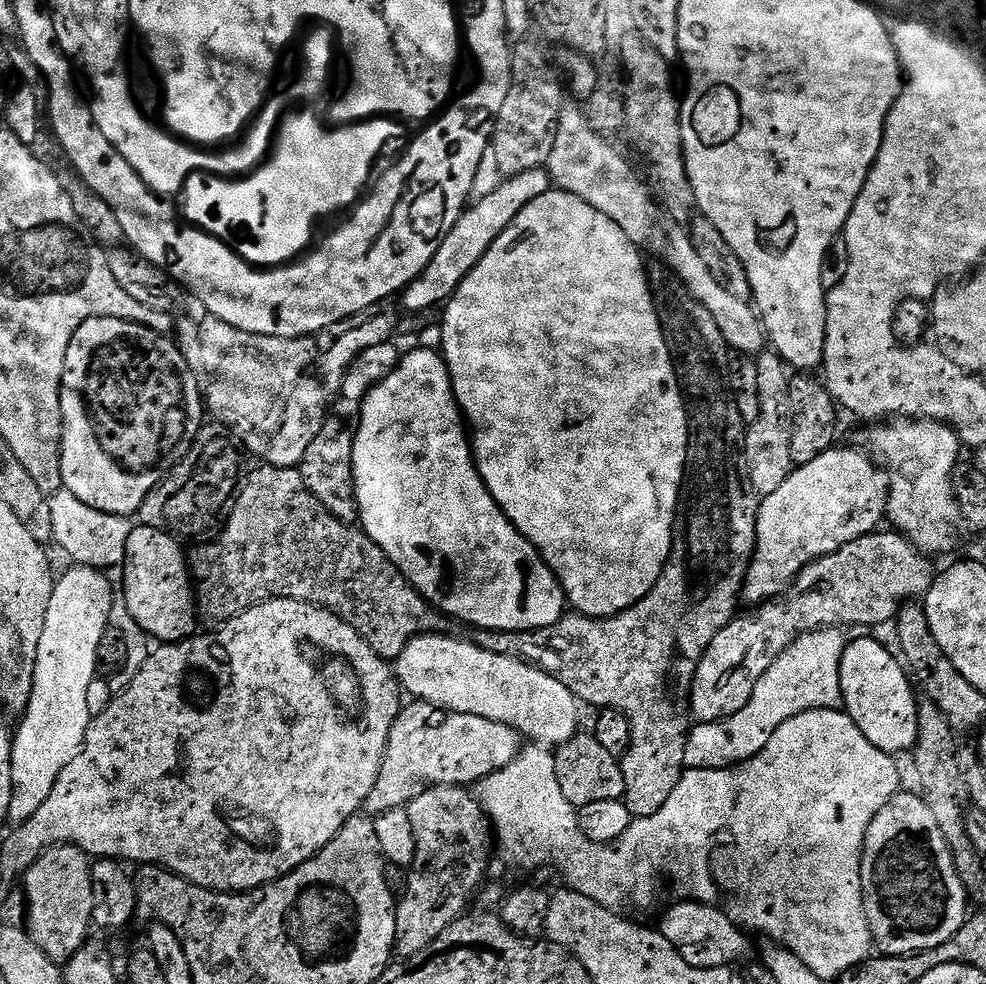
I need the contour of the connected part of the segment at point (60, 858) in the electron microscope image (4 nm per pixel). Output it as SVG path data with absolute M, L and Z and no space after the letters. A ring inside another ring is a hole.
M58 844L55 848L45 848L44 853L28 867L22 877L22 888L28 895L28 924L26 930L32 940L54 962L67 962L85 947L88 928L93 927L94 886L92 885L93 861L87 852L75 844Z

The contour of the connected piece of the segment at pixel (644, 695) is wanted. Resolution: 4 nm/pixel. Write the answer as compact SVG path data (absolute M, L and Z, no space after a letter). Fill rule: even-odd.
M652 262L647 265L646 271L648 273L648 282L652 286L652 299L656 301L656 312L660 315L660 325L664 331L668 349L672 351L672 358L676 362L676 376L680 379L680 388L684 392L684 398L688 406L688 467L686 469L686 508L688 504L688 521L684 524L684 541L682 541L681 544L679 541L679 543L673 547L672 555L669 556L666 566L662 570L659 582L652 587L652 592L646 594L646 598L639 600L633 608L628 608L625 612L621 612L619 616L597 618L595 616L565 614L561 616L558 624L550 626L549 628L536 628L532 632L493 632L491 630L476 630L473 631L470 636L472 643L477 644L482 650L490 650L490 654L502 654L506 658L514 658L515 660L521 659L527 663L533 664L535 668L541 668L546 674L558 678L558 682L562 682L562 686L566 686L566 690L570 690L576 695L577 700L583 702L585 705L593 704L593 709L596 710L601 708L613 708L614 710L626 714L626 718L632 727L632 748L622 758L624 777L626 778L626 790L624 791L623 801L626 807L631 810L633 817L636 818L658 814L658 810L662 810L662 806L666 806L670 794L674 794L674 790L678 786L682 774L686 771L684 766L686 742L688 741L689 732L691 732L694 727L694 721L690 715L692 711L692 683L694 682L696 671L708 647L714 642L714 638L718 638L718 634L721 630L737 615L738 609L736 609L736 607L741 607L744 579L748 573L752 556L756 552L756 513L758 511L758 497L756 493L752 491L748 464L744 461L744 434L746 425L742 414L738 410L738 402L734 398L734 394L728 385L728 353L730 349L726 338L722 338L722 330L718 330L718 322L714 322L710 310L706 310L706 306L702 306L702 302L698 302L698 298L694 298L694 294L690 294L690 290L686 290L686 286L671 270L665 268L664 265L659 262Z

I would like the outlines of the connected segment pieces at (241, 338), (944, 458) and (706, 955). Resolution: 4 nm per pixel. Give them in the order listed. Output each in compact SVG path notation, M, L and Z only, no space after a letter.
M205 315L203 319L200 324L199 367L202 372L204 367L203 375L206 377L207 407L249 453L267 453L272 439L283 426L287 403L294 388L309 371L307 368L315 360L317 363L322 348L311 336L299 336L294 340L274 338L238 330L217 316Z
M896 418L891 422L880 422L868 432L867 451L874 457L877 465L888 474L888 511L887 519L892 519L891 527L906 537L919 552L929 558L937 558L948 552L956 544L956 526L961 523L959 502L952 484L958 465L961 463L962 445L956 437L956 429L937 424L935 420L910 420Z
M686 900L669 907L658 923L658 930L680 951L680 957L695 968L726 968L736 966L739 960L747 961L748 940L745 929L732 919L723 907L714 904L698 904Z

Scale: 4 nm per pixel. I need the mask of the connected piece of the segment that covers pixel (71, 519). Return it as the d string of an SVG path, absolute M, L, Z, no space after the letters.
M63 490L51 497L51 501L50 514L54 517L52 535L55 543L60 543L61 550L72 559L72 562L85 568L95 568L97 570L119 569L123 565L128 539L134 527L131 519L115 516L114 514L106 514L102 510L94 510L94 506L86 506L81 500L74 498L74 494Z

